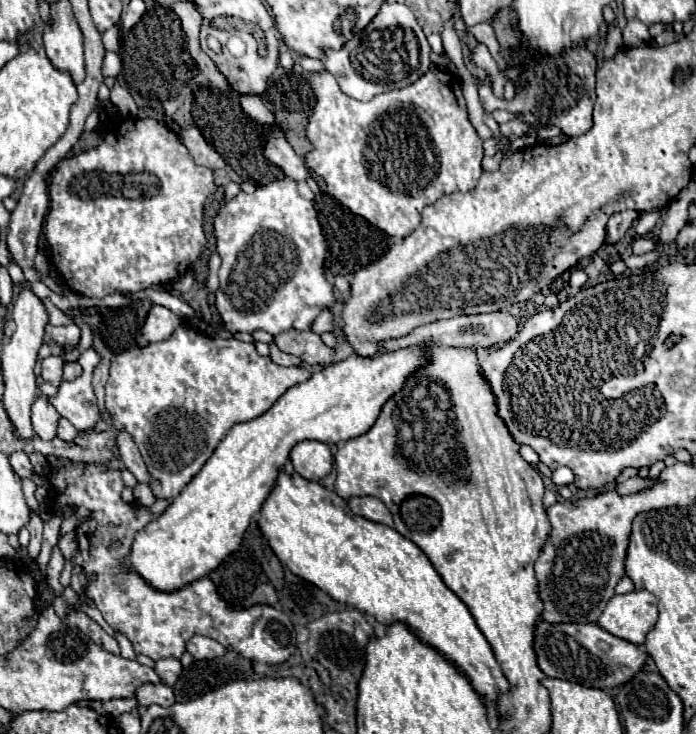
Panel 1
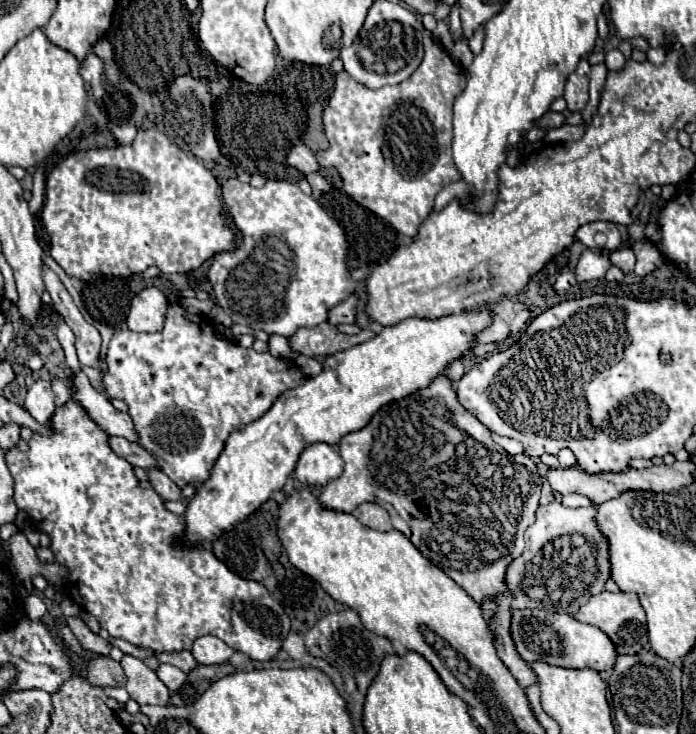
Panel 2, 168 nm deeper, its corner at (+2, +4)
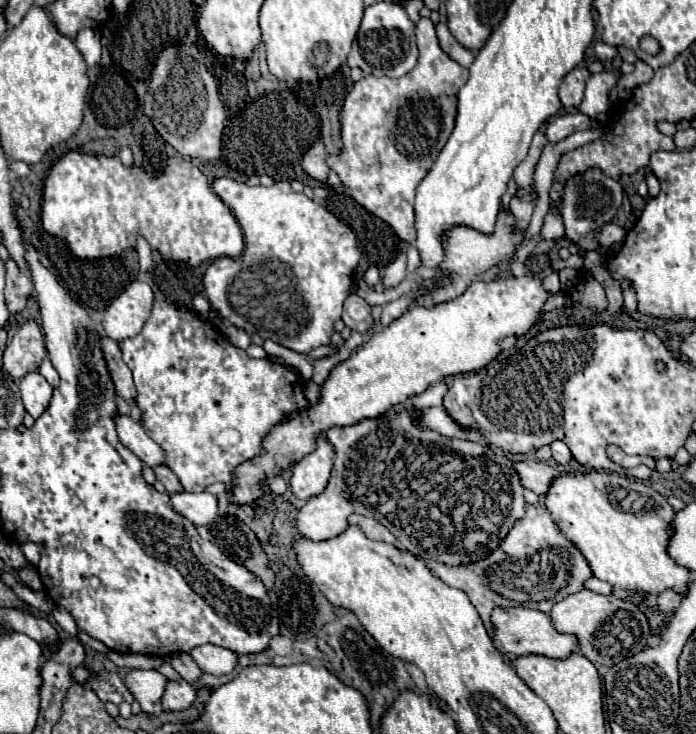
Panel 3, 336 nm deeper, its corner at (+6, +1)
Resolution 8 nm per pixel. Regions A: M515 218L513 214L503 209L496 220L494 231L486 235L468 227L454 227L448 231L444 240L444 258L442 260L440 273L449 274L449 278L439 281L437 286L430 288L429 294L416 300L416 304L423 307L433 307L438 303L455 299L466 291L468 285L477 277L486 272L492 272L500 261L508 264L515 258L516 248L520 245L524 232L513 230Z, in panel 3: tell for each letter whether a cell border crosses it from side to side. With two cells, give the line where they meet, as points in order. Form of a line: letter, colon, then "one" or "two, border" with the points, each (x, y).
A: one

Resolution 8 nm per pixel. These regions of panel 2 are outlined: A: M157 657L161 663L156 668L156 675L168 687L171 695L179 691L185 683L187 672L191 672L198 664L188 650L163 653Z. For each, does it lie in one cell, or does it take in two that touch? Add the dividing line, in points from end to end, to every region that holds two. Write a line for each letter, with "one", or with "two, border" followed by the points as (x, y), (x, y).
A: two, border (161, 663), (171, 663), (186, 673)

